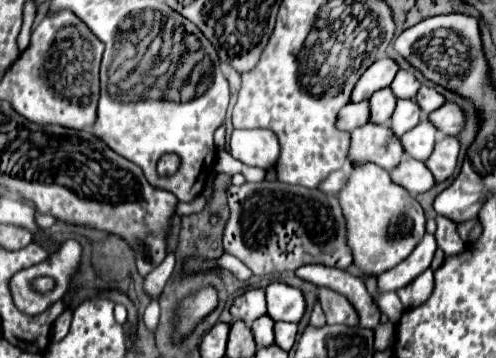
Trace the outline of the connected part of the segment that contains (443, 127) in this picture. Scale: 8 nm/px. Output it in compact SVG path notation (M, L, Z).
M447 102L443 104L443 108L431 112L429 120L439 128L439 132L457 136L465 126L465 110L455 102Z

